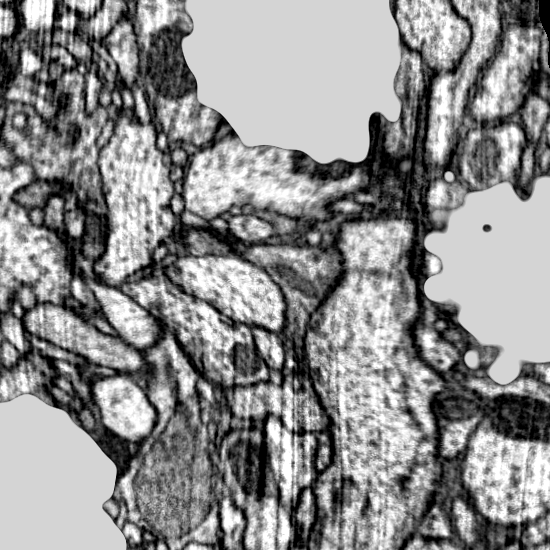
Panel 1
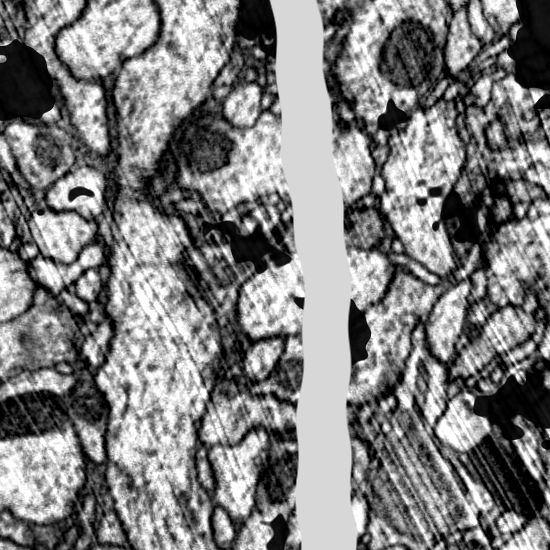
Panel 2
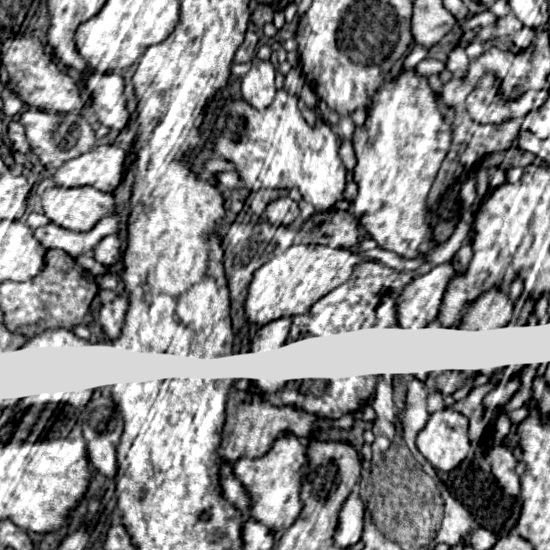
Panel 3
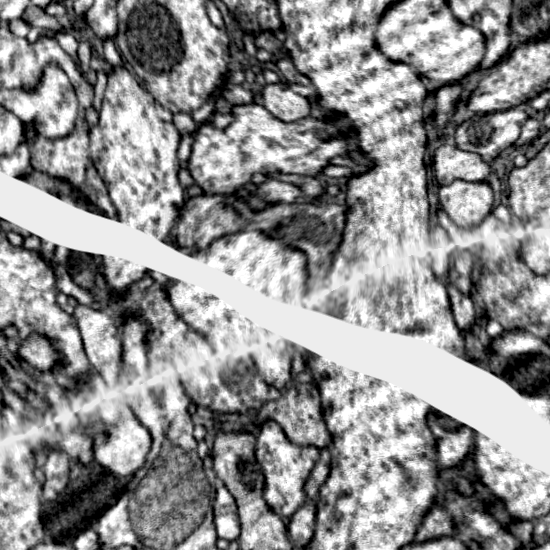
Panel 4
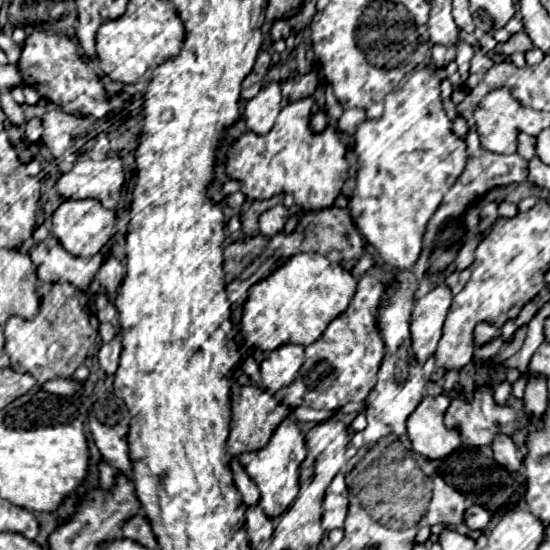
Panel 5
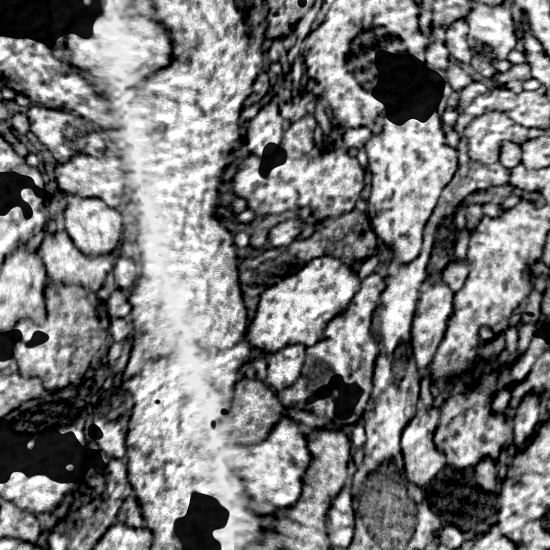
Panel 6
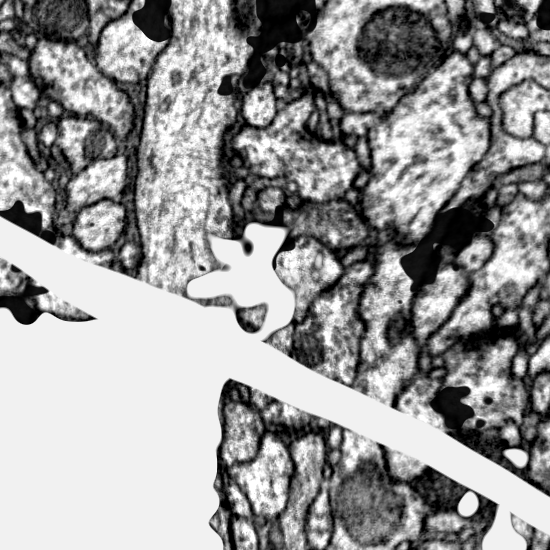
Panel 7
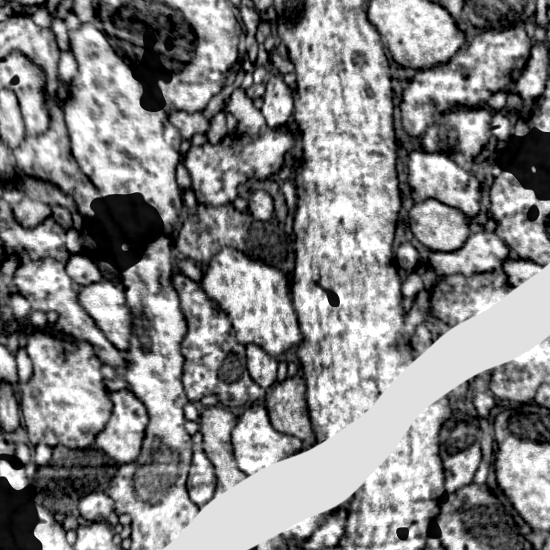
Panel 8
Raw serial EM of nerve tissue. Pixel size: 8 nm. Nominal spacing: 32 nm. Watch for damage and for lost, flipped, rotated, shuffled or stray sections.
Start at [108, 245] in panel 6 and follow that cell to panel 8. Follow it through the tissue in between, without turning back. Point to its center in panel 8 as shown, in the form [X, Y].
[440, 227]

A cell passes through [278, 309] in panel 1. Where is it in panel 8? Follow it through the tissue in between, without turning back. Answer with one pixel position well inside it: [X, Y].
[260, 306]

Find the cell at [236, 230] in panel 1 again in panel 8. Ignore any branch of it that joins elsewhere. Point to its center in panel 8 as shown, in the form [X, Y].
[262, 205]

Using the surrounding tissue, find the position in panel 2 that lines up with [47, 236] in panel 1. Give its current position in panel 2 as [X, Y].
[507, 231]

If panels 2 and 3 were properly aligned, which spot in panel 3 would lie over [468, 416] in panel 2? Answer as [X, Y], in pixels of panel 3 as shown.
[448, 434]

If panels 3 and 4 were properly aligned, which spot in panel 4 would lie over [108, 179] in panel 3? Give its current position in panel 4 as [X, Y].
[442, 174]

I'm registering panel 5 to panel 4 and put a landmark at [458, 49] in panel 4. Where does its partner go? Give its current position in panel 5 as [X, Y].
[119, 46]

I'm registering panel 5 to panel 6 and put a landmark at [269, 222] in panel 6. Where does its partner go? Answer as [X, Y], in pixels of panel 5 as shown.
[259, 206]

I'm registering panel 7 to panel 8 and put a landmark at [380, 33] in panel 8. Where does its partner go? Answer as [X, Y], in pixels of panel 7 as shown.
[157, 54]

